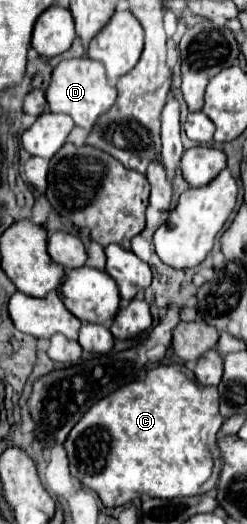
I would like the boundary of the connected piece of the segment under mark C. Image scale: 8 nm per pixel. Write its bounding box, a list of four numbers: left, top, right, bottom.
[65,364,221,506]

